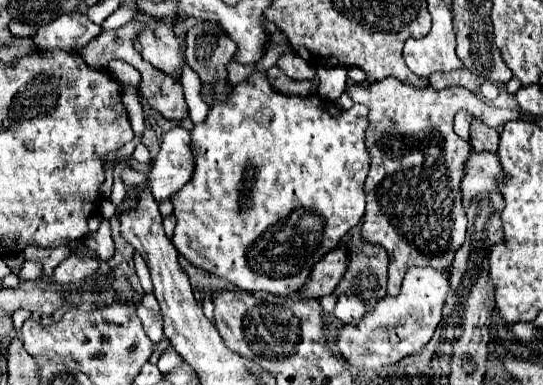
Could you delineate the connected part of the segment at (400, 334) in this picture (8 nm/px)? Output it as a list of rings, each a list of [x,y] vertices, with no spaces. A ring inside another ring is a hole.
[[[411,267],[397,297],[385,297],[375,303],[373,311],[357,327],[345,325],[339,329],[337,347],[345,361],[353,367],[377,369],[393,365],[427,345],[441,321],[441,309],[449,293],[449,275],[449,271],[435,271],[433,267]]]

